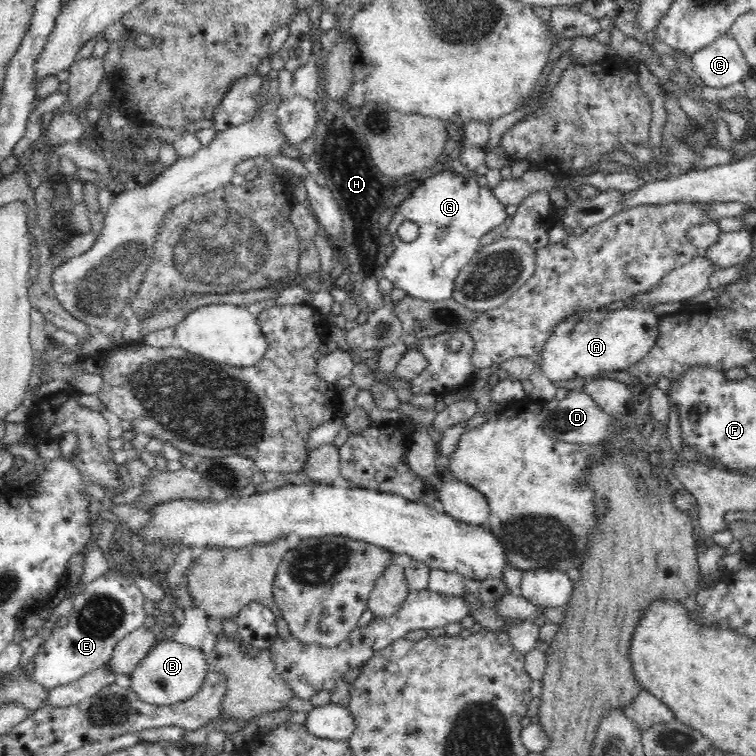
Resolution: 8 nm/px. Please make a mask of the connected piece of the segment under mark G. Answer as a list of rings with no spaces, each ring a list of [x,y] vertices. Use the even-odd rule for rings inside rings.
[[[449,170],[421,180],[418,187],[396,207],[396,212],[385,231],[388,241],[394,244],[394,252],[387,259],[388,264],[384,265],[383,276],[392,281],[396,288],[405,290],[407,296],[412,298],[434,302],[452,299],[455,278],[478,252],[481,247],[479,240],[507,218],[509,217],[506,214],[506,205],[494,197],[490,188],[479,186],[476,178],[466,178]],[[406,220],[416,222],[419,226],[419,235],[411,242],[401,241],[396,233],[398,226]]]

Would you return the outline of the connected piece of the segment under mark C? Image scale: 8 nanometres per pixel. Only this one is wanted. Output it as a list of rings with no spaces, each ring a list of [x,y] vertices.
[[[729,35],[698,50],[691,58],[694,72],[712,88],[736,84],[753,72],[740,46]]]

